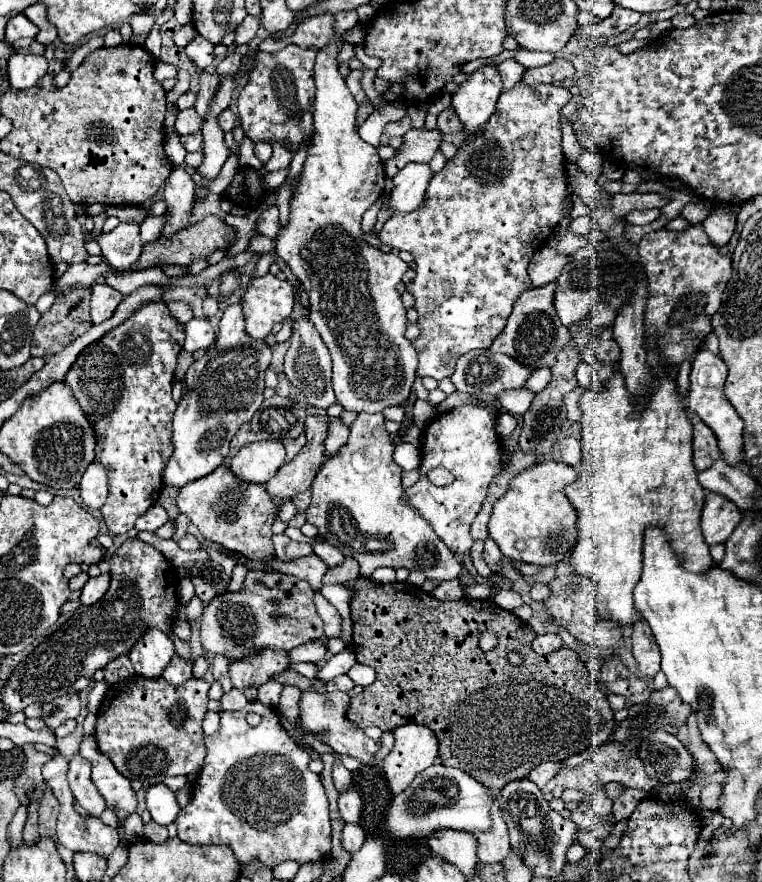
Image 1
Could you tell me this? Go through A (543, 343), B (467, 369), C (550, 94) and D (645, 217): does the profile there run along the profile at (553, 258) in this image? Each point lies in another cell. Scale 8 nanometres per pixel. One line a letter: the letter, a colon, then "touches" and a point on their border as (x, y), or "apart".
A: touches (544, 284)
B: apart
C: touches (529, 263)
D: apart

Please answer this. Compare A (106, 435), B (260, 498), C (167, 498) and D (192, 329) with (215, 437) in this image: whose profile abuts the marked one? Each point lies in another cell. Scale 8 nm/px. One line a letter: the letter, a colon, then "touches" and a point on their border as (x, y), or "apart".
A: touches (171, 444)
B: touches (203, 477)
C: touches (171, 486)
D: touches (214, 342)

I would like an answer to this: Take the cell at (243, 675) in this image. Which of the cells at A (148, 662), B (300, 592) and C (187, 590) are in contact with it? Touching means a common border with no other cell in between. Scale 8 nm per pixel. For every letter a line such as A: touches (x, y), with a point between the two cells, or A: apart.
A: apart
B: touches (258, 655)
C: apart

